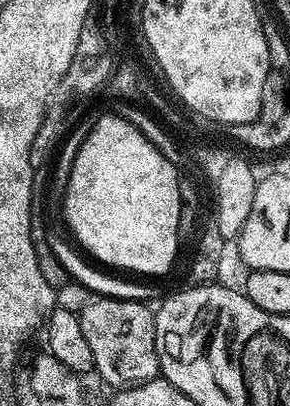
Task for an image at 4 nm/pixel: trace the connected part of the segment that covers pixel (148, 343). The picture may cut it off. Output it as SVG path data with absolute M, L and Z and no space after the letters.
M94 297L78 315L80 329L84 329L84 338L92 348L94 371L104 382L111 383L111 388L135 387L137 383L147 383L149 379L159 378L154 311L148 308L146 303L137 303L131 299Z

